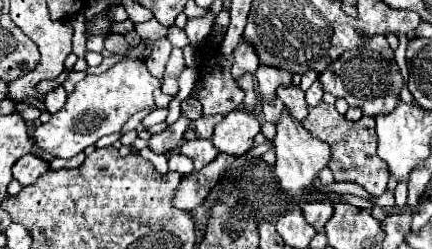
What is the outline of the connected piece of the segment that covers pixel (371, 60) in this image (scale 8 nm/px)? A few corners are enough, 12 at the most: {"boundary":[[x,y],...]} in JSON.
{"boundary":[[385,35],[319,75],[325,93],[387,115],[403,75]]}

